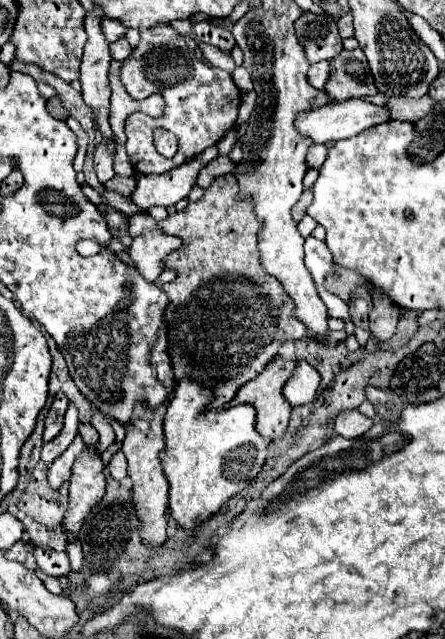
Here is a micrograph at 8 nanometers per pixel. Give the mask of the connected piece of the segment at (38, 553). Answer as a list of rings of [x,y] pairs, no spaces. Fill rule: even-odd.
[[[34,547],[34,557],[36,557],[38,567],[52,577],[62,577],[62,575],[70,573],[70,561],[68,561],[66,553],[62,553],[62,551]]]

